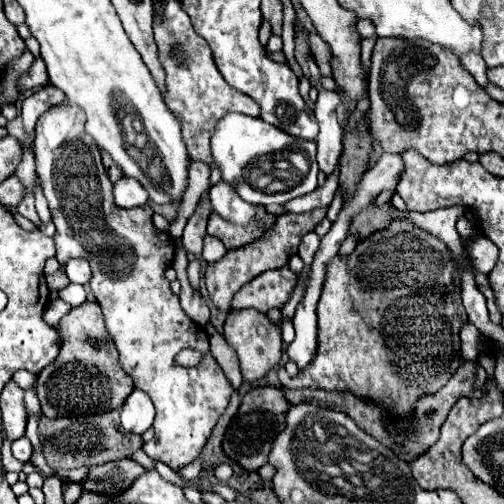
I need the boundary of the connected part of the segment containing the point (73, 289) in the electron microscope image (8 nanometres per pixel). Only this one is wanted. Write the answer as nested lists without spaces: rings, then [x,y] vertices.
[[[69,284],[67,288],[59,290],[59,298],[65,300],[65,302],[69,302],[71,306],[79,306],[79,304],[83,304],[87,300],[87,294],[85,294],[85,288],[83,286]]]

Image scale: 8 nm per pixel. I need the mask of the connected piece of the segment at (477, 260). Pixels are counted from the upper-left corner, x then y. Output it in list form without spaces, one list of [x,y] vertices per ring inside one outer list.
[[[477,236],[467,244],[467,252],[469,252],[469,260],[471,264],[483,272],[489,274],[497,262],[497,248],[491,240],[487,240],[485,236]]]

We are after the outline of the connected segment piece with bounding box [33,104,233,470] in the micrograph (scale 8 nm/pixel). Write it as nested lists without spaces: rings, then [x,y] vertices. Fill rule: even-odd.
[[[59,104],[47,110],[35,130],[35,140],[33,140],[33,152],[37,160],[37,174],[41,180],[43,194],[49,202],[49,210],[53,216],[53,224],[57,228],[55,232],[55,244],[57,244],[57,260],[61,262],[63,258],[85,258],[89,260],[93,268],[93,278],[91,278],[91,290],[103,308],[105,316],[105,326],[107,332],[111,334],[115,348],[119,352],[119,362],[121,368],[131,376],[135,388],[147,392],[147,396],[153,400],[153,406],[157,410],[155,416],[155,438],[151,442],[143,444],[143,450],[147,456],[153,460],[165,462],[169,468],[177,470],[189,462],[193,462],[207,438],[211,436],[213,426],[225,412],[229,398],[233,394],[233,388],[229,380],[225,378],[221,366],[213,358],[209,350],[209,336],[207,332],[197,326],[179,306],[179,296],[175,296],[169,288],[169,282],[165,280],[165,270],[171,266],[175,258],[175,242],[169,234],[155,230],[151,222],[153,210],[143,204],[131,210],[119,208],[113,202],[113,184],[107,178],[107,172],[101,164],[101,152],[97,150],[95,142],[91,136],[85,134],[85,116],[81,108],[69,106],[69,104]],[[183,348],[193,348],[203,354],[201,362],[193,368],[179,366],[175,362],[175,356]]]

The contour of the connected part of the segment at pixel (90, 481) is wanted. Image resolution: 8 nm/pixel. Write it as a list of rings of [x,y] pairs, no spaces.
[[[131,458],[107,462],[101,466],[93,466],[89,476],[85,478],[83,490],[93,490],[101,494],[117,494],[125,490],[137,476],[141,476],[145,468]]]

